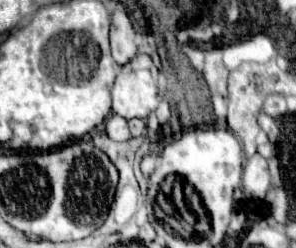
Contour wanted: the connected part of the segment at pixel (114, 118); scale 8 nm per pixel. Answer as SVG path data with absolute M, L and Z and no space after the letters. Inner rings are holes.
M111 115L105 123L107 127L107 135L113 139L113 141L127 141L131 137L129 133L129 127L127 127L127 121L119 115Z

